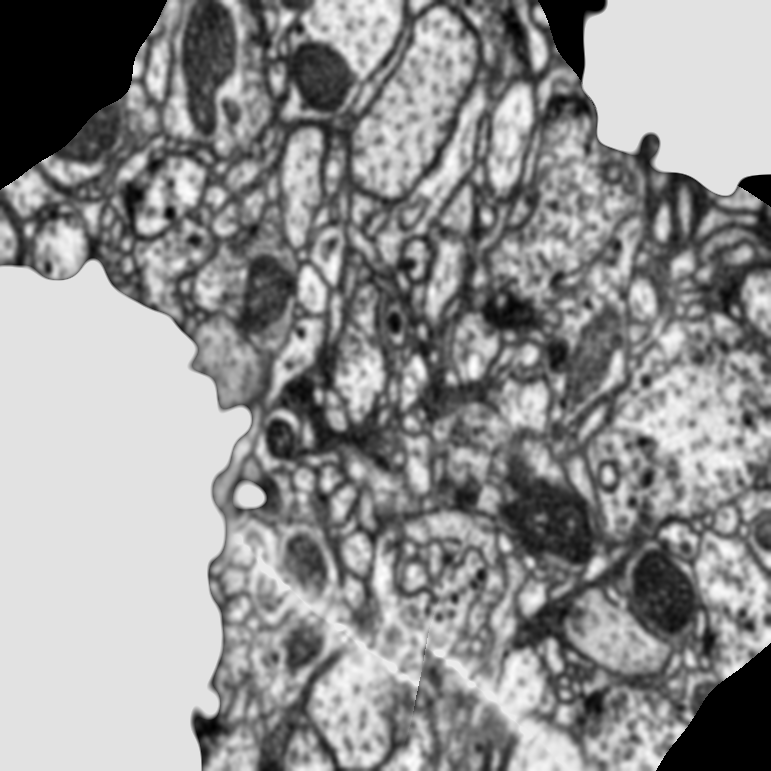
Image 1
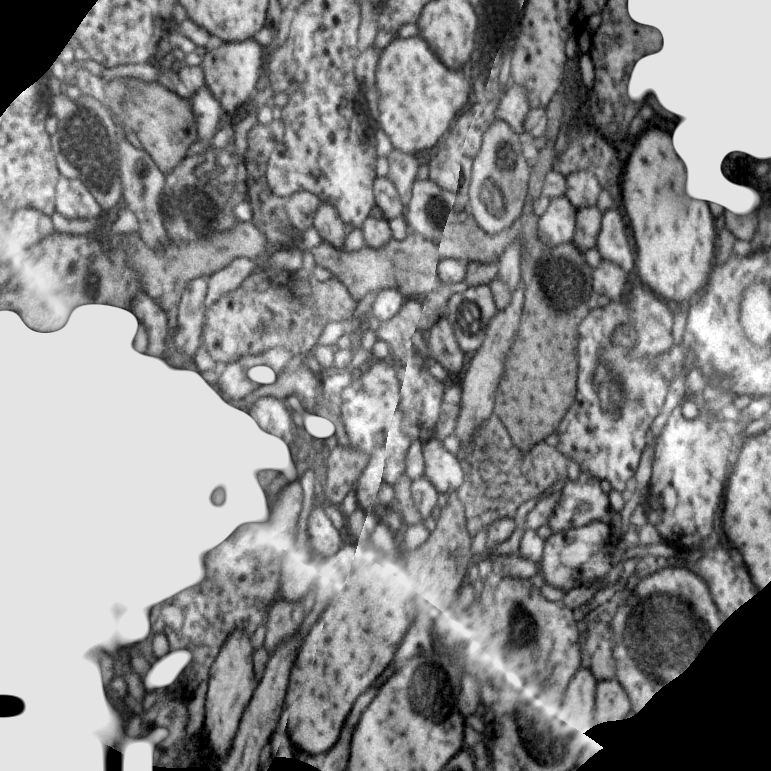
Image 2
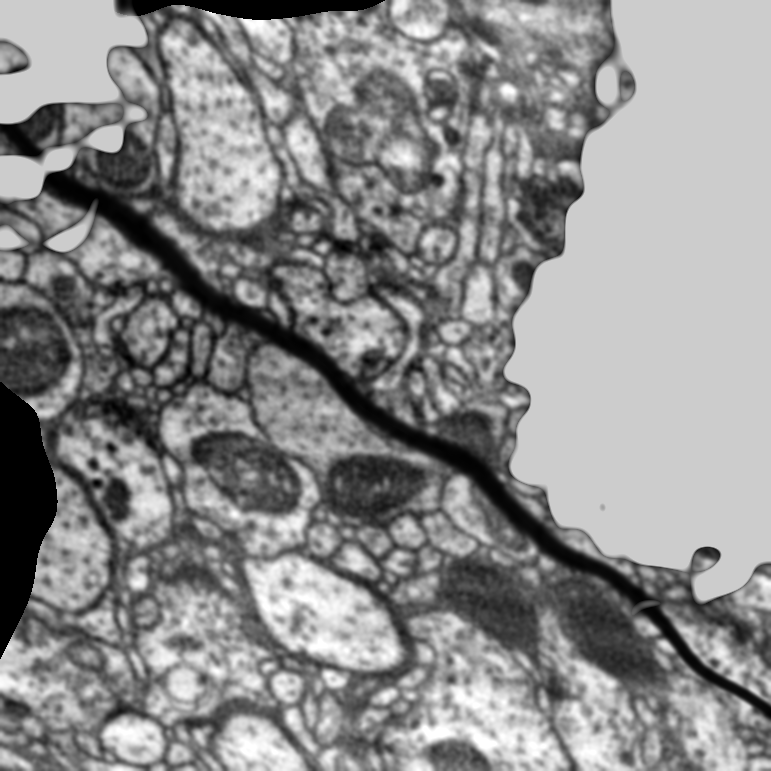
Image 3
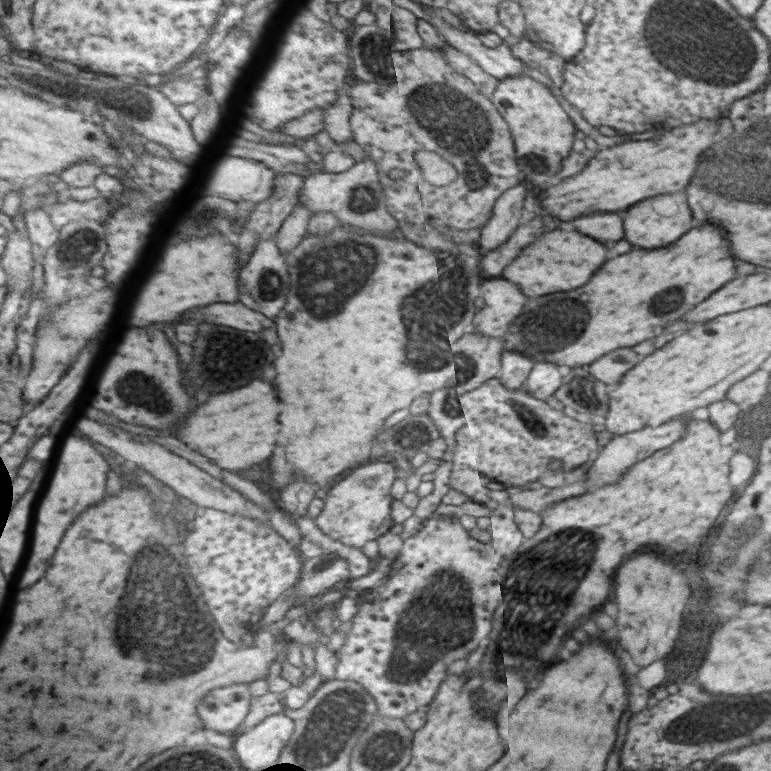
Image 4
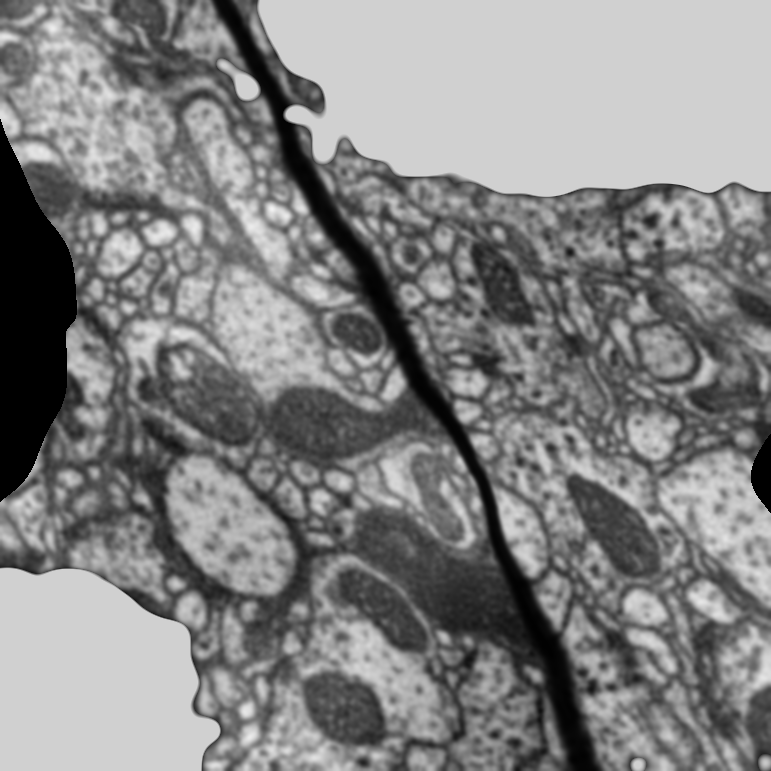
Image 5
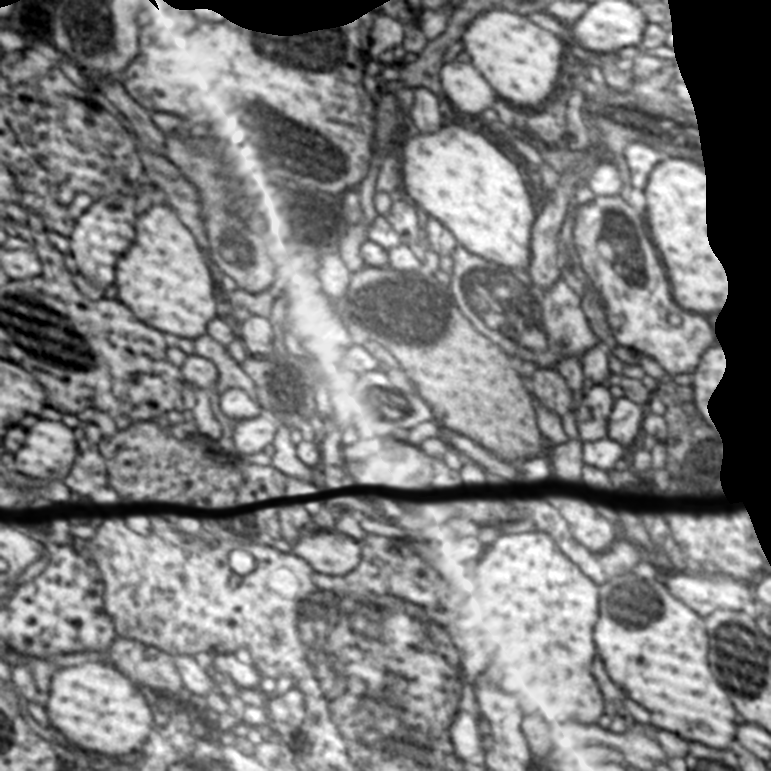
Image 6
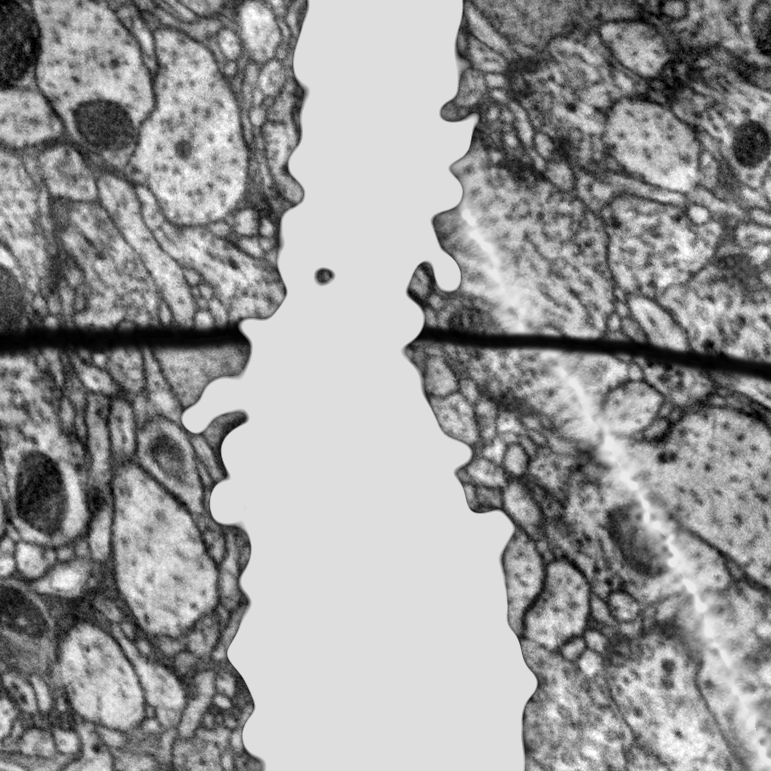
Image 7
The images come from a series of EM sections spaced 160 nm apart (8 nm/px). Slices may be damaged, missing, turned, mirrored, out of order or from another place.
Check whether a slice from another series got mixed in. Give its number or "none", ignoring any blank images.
4

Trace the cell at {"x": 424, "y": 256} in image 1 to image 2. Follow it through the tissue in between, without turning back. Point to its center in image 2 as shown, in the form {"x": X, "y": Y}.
{"x": 325, "y": 539}

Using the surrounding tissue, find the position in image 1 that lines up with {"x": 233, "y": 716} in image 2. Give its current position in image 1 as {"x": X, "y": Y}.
{"x": 507, "y": 79}

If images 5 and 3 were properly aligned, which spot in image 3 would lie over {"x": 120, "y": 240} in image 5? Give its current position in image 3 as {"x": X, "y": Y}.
{"x": 146, "y": 328}

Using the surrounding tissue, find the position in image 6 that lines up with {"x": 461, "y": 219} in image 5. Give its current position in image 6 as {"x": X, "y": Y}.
{"x": 238, "y": 558}

